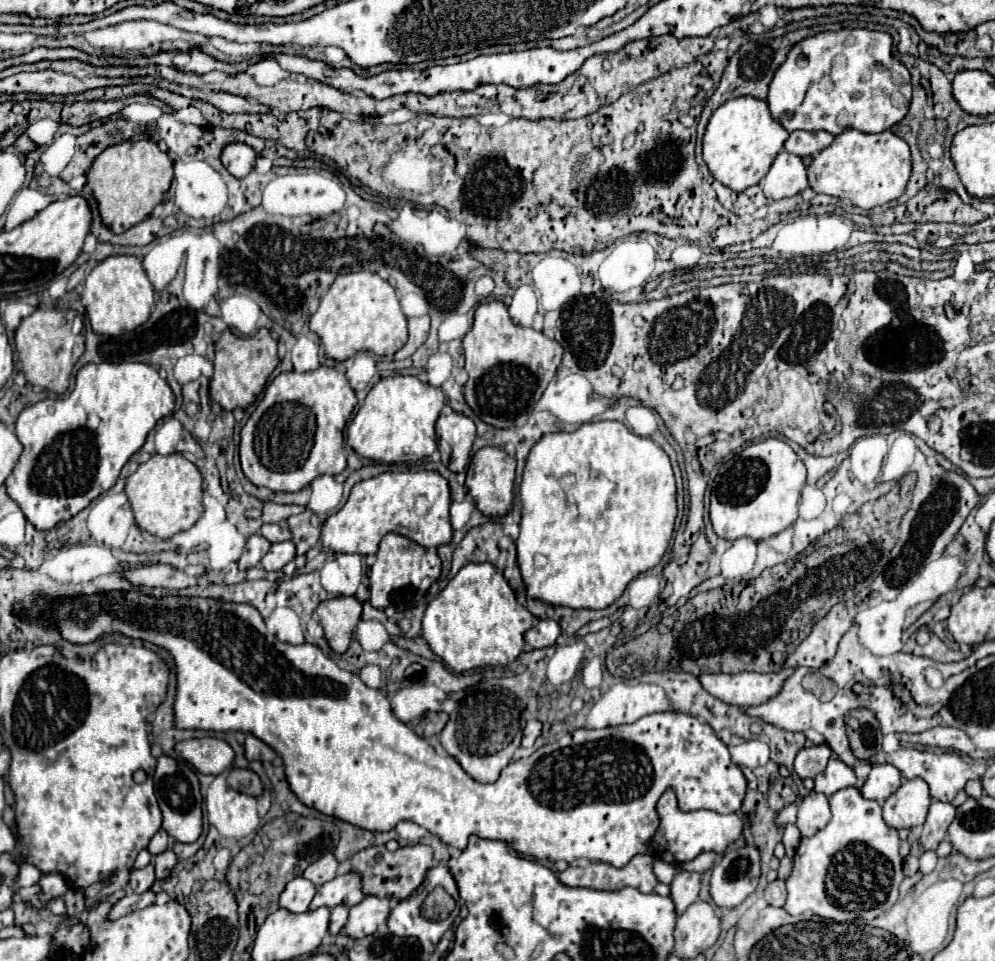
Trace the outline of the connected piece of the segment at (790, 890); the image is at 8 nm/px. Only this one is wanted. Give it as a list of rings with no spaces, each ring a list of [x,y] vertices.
[[[857,787],[839,789],[829,799],[831,803],[831,821],[813,837],[801,839],[801,845],[793,857],[793,873],[787,879],[787,903],[785,911],[789,915],[801,915],[811,911],[823,919],[833,919],[839,923],[849,923],[855,919],[871,921],[885,909],[889,909],[899,897],[899,885],[903,881],[903,859],[899,855],[899,837],[897,829],[889,829],[881,815],[881,805],[861,797]]]

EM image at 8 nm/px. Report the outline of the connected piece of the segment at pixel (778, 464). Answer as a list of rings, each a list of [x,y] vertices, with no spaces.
[[[769,437],[769,439],[763,439],[763,441],[751,443],[739,455],[725,461],[719,467],[719,473],[713,481],[709,513],[711,513],[711,523],[713,523],[715,533],[723,539],[751,537],[755,541],[761,541],[761,539],[773,537],[779,531],[787,529],[797,519],[797,501],[799,501],[799,495],[801,495],[801,489],[805,487],[805,475],[807,475],[805,465],[801,463],[797,453],[785,441]]]

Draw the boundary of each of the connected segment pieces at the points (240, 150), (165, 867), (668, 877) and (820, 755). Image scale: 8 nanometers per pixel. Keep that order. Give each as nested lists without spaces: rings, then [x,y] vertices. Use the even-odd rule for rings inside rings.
[[[229,143],[223,153],[221,153],[221,161],[223,165],[227,167],[227,171],[241,179],[245,177],[253,167],[255,167],[255,161],[257,161],[257,153],[253,153],[253,149],[245,143]]]
[[[171,847],[165,849],[163,853],[159,853],[155,857],[155,875],[157,875],[157,879],[165,879],[175,865],[177,865],[177,855]]]
[[[655,857],[653,871],[655,871],[655,875],[657,875],[657,879],[659,879],[661,883],[667,883],[667,885],[669,885],[669,883],[673,881],[675,867],[673,867],[671,863],[665,863],[665,861],[661,861],[661,859],[657,859],[657,857]]]
[[[813,745],[813,747],[805,747],[797,753],[795,757],[795,773],[801,779],[807,777],[817,777],[817,773],[825,771],[825,765],[831,757],[831,747],[829,745]]]

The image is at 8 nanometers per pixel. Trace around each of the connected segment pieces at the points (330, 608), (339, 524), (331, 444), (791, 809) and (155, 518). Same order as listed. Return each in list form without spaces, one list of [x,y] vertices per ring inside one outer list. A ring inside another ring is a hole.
[[[357,597],[327,599],[317,605],[315,613],[325,631],[329,647],[337,653],[345,653],[351,641],[351,633],[361,619],[361,601]]]
[[[403,471],[403,473],[381,473],[367,481],[353,485],[347,503],[331,515],[321,531],[321,541],[337,553],[377,553],[379,541],[385,533],[399,533],[411,541],[423,545],[425,549],[437,549],[453,537],[453,527],[449,521],[451,489],[449,481],[437,471]],[[417,497],[427,497],[429,509],[425,515],[415,511]]]
[[[335,367],[277,375],[240,432],[238,452],[245,477],[271,491],[299,491],[319,475],[341,473],[347,466],[343,449],[345,423],[355,405],[357,397],[349,379]],[[253,457],[263,469],[247,469],[247,461]]]
[[[791,803],[791,805],[785,805],[785,807],[777,813],[777,817],[775,817],[775,825],[781,827],[781,829],[785,829],[787,825],[795,823],[795,817],[797,817],[797,807],[795,807],[793,803]]]
[[[181,453],[151,455],[149,461],[141,463],[137,471],[129,475],[125,493],[129,497],[139,529],[163,539],[169,539],[175,533],[191,529],[203,511],[201,505],[203,477],[189,459],[181,457]]]

